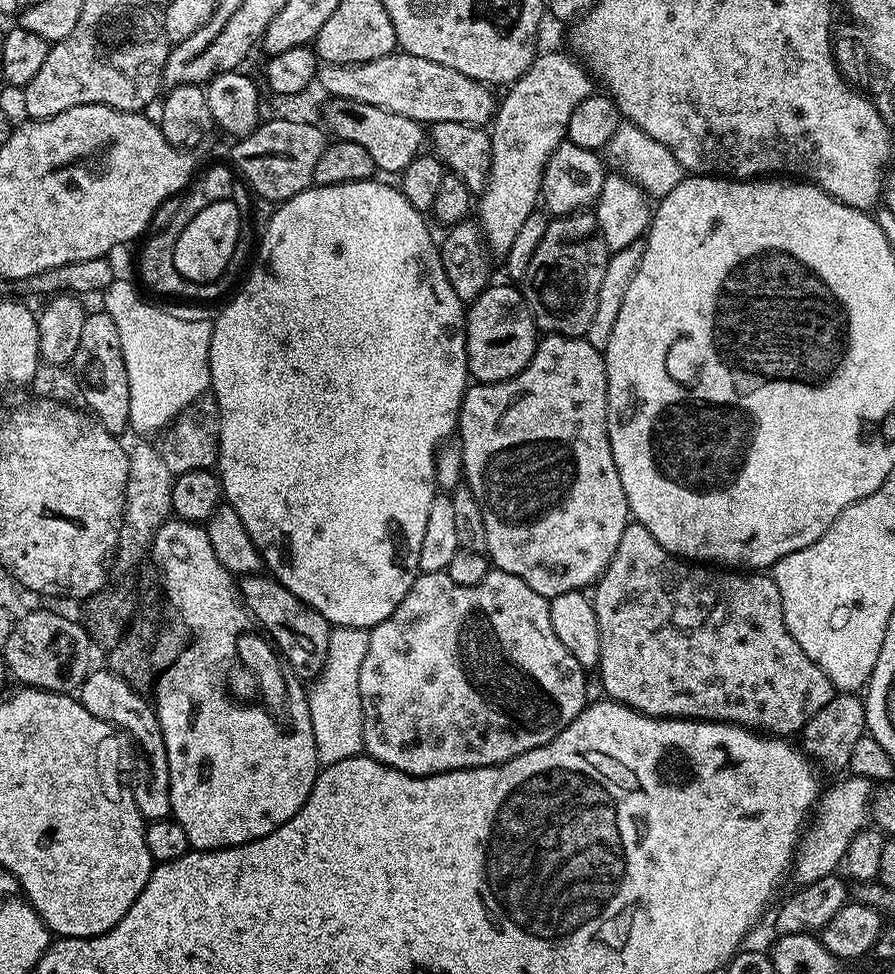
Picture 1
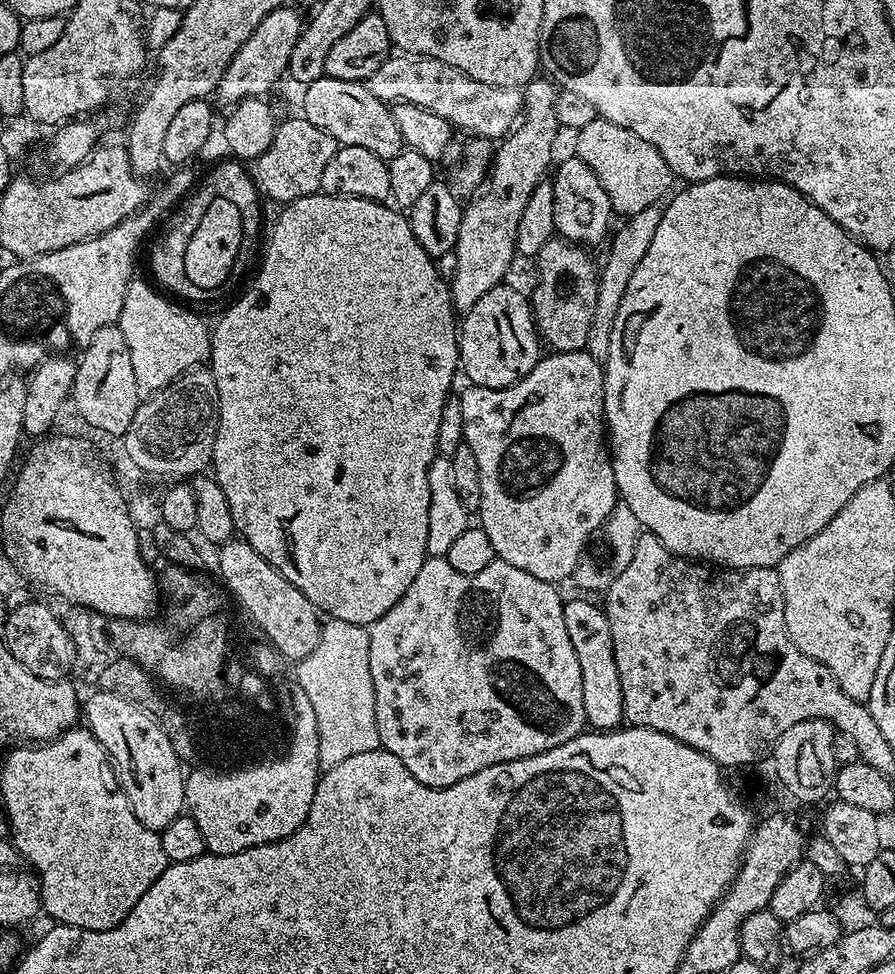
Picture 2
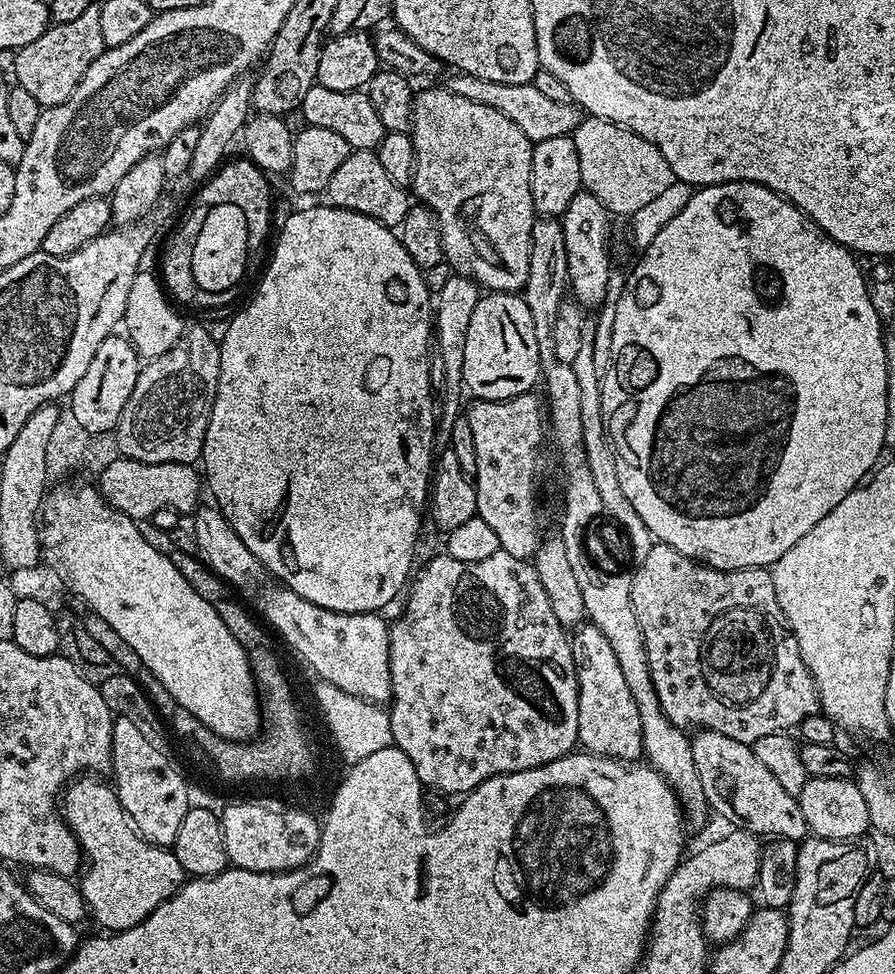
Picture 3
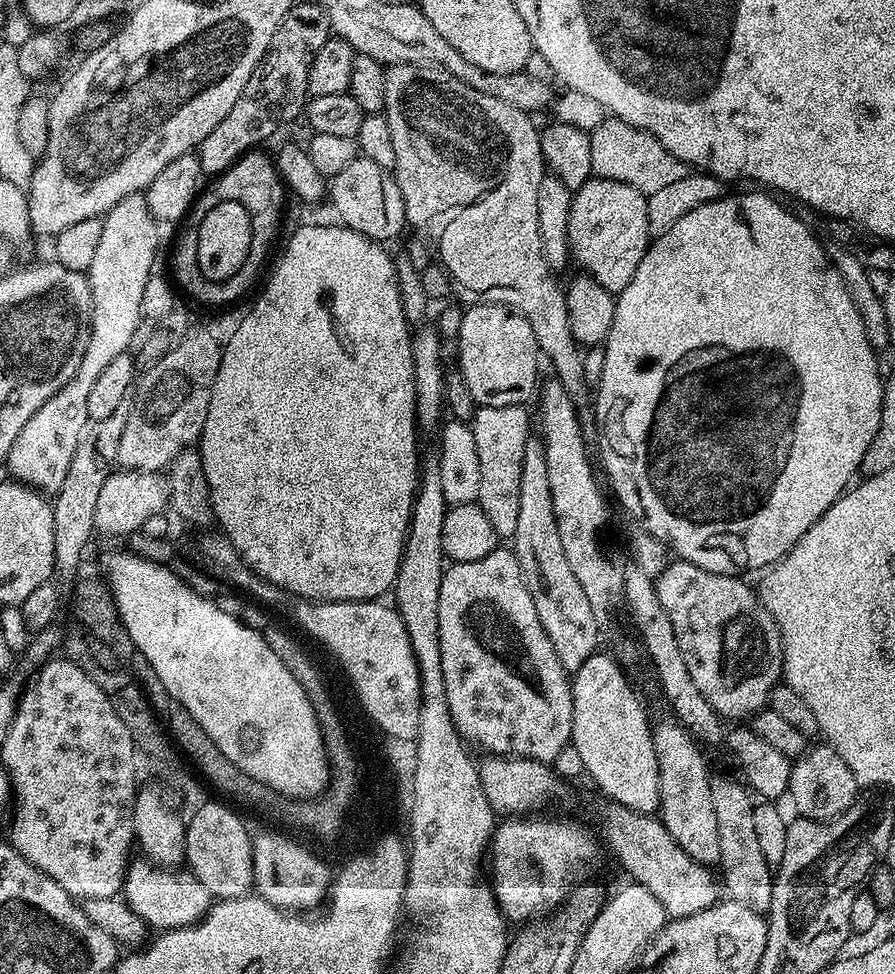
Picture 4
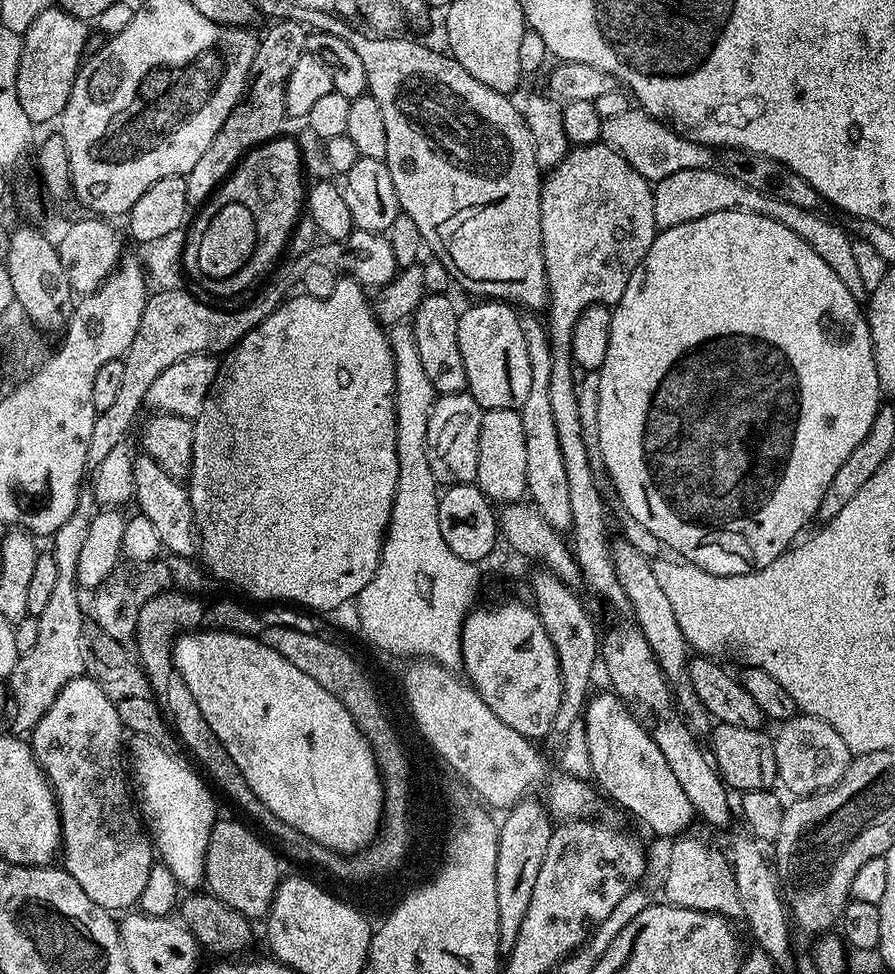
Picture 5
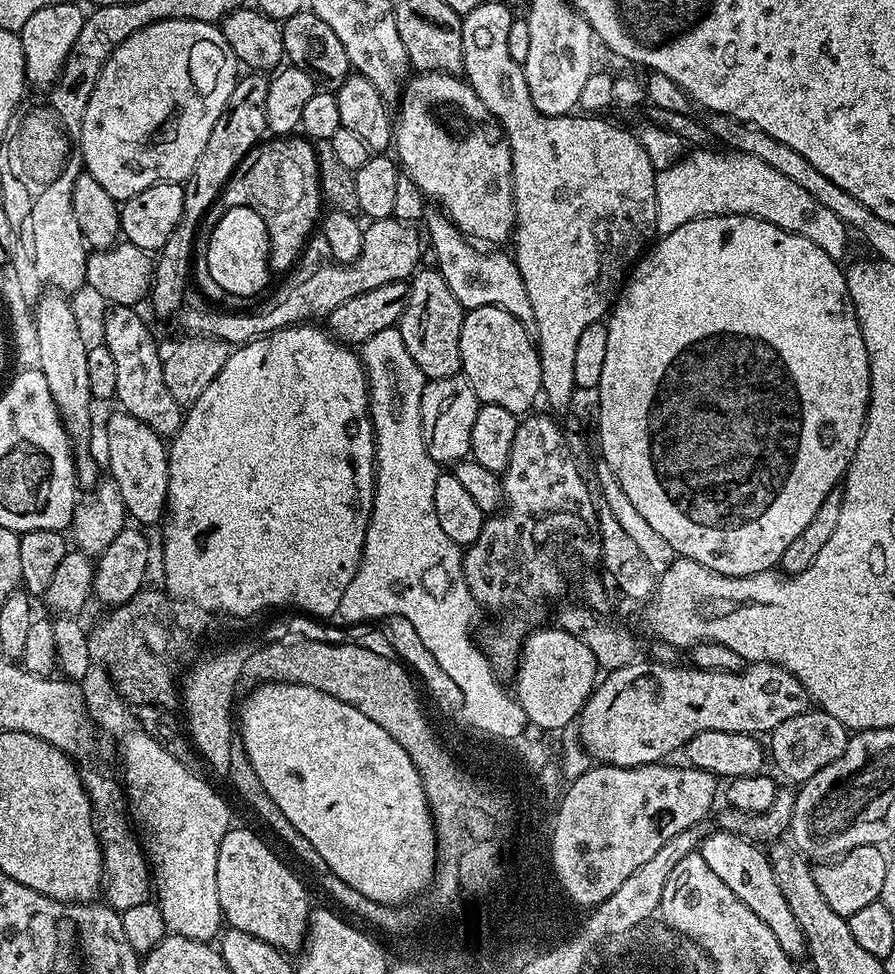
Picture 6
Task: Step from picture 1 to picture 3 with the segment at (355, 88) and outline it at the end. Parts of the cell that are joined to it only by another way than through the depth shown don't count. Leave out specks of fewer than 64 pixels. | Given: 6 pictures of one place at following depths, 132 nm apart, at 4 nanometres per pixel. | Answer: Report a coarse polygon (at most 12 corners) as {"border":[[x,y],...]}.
{"border":[[453,75],[448,91],[492,106],[530,141],[571,136],[575,103],[531,84]]}

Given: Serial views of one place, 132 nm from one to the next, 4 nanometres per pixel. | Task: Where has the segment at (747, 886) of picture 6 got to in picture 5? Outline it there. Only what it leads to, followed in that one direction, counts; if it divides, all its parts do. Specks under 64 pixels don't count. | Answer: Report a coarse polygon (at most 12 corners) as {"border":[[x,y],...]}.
{"border":[[612,690],[583,719],[591,775],[650,831],[692,803],[651,731]]}

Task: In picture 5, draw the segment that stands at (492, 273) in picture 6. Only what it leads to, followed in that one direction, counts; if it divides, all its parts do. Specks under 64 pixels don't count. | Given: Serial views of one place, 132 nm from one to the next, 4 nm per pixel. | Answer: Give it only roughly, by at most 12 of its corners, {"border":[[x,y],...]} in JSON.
{"border":[[520,316],[530,394],[518,411],[526,482],[546,522],[572,527],[569,483],[550,408],[543,319]]}

